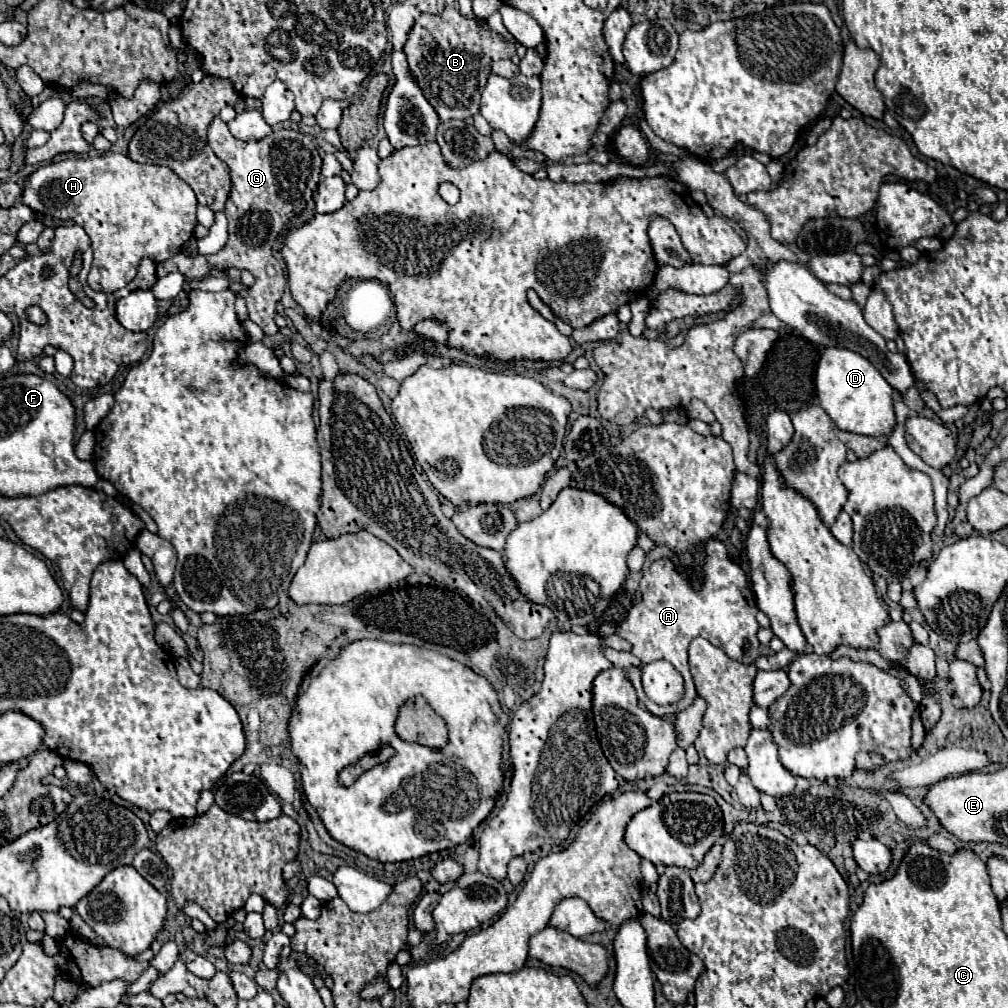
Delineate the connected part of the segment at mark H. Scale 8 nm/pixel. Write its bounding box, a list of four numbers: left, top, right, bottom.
[20,151,198,293]

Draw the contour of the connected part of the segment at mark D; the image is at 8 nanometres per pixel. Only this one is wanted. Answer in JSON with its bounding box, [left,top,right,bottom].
[816,347,896,437]

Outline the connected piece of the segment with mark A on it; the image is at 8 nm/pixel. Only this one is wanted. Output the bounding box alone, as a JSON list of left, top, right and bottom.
[618,539,760,715]

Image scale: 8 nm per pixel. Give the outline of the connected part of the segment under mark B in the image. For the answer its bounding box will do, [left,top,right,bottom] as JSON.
[404,7,516,121]

